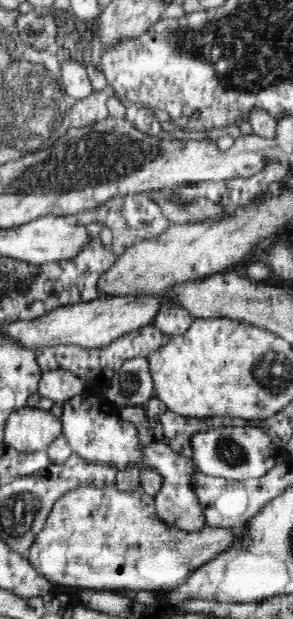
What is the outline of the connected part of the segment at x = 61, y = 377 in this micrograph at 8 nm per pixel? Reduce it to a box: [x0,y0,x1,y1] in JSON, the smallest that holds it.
[38,371,87,402]

